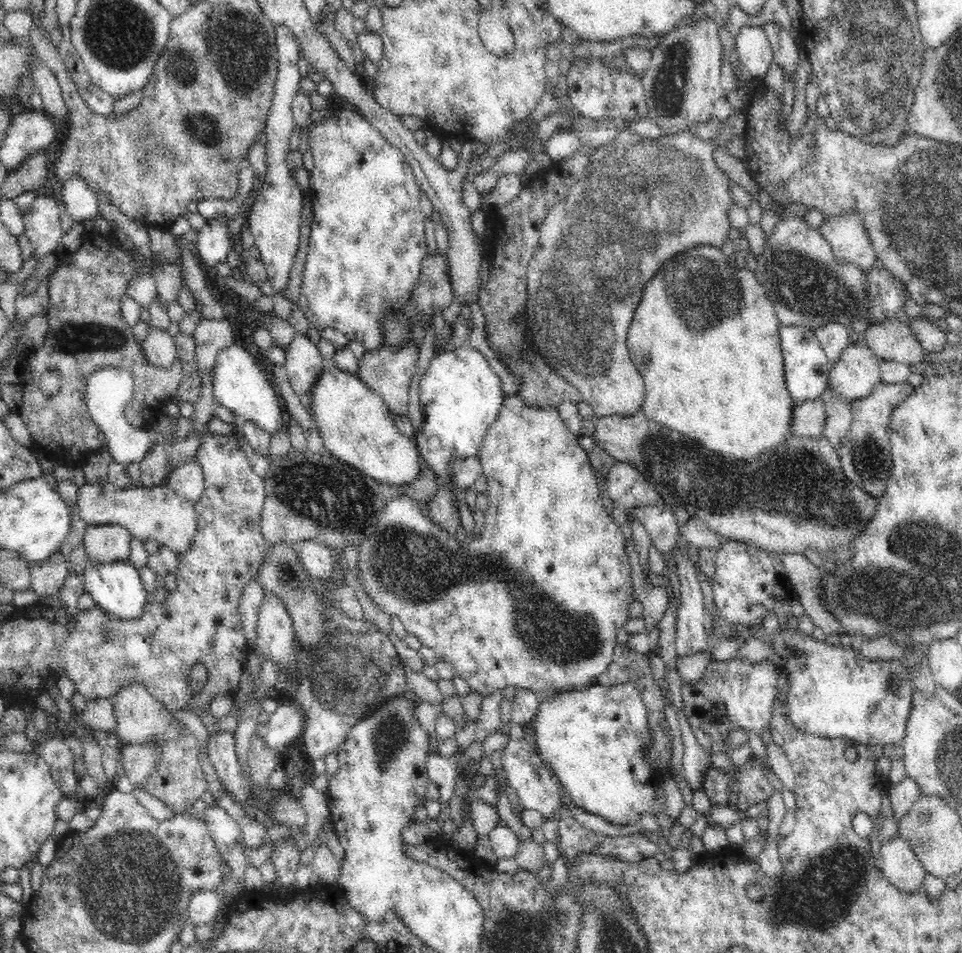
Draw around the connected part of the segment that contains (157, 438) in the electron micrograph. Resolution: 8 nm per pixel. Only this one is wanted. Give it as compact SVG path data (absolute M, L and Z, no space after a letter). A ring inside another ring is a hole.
M102 367L94 371L87 380L88 392L86 393L87 406L91 420L96 427L104 434L106 452L112 463L122 464L124 467L132 464L140 464L150 450L156 446L167 446L170 448L174 442L184 442L196 433L196 419L180 417L176 429L168 433L158 431L154 426L146 428L132 426L126 419L125 407L133 398L134 381L130 371L116 367Z

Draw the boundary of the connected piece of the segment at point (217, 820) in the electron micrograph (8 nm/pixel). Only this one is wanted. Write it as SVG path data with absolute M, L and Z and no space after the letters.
M218 804L206 806L202 817L219 850L225 853L235 843L241 842L243 832L238 822Z

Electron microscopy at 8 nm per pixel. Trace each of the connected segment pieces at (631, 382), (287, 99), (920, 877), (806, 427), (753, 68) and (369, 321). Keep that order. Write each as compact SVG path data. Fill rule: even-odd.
M626 128L620 131L610 144L599 146L592 151L590 162L585 166L585 175L572 185L566 198L550 207L545 221L541 224L540 240L529 260L527 270L528 296L526 296L524 312L517 321L524 322L524 337L530 341L530 345L534 345L534 349L546 359L546 363L550 365L550 369L554 370L554 373L572 383L580 392L581 401L587 402L592 407L596 419L606 417L632 418L638 412L643 412L644 402L646 402L646 397L644 397L646 388L638 367L630 358L627 338L636 307L640 304L649 280L658 272L662 264L672 258L674 254L704 244L721 248L729 238L728 233L731 226L728 214L730 214L730 206L733 204L730 197L730 185L728 185L730 179L716 165L712 157L714 148L714 140L700 139L690 130L665 134L657 139L651 139L640 136L635 130ZM618 208L622 210L620 214L616 214L616 212L592 212L592 210L618 210Z
M286 24L275 26L275 37L278 43L278 74L273 94L273 103L267 116L265 132L267 143L265 146L266 171L263 189L258 194L253 209L247 217L247 225L251 228L255 238L256 248L260 251L261 261L267 270L266 280L272 284L278 294L282 294L288 286L292 264L296 252L300 248L300 218L302 214L303 192L295 177L288 169L286 157L290 152L288 138L292 134L294 121L292 117L292 100L299 91L300 75L298 60L300 56L299 39Z
M901 834L881 844L881 856L876 867L884 873L890 885L906 893L918 891L927 875L922 862L914 854L910 843Z
M820 397L815 400L796 403L792 433L807 438L823 437L827 420L826 408Z
M744 25L735 36L736 53L754 79L762 80L773 64L773 49L761 26Z
M340 109L336 116L328 116L324 120L312 123L310 127L308 144L312 147L314 158L314 168L310 174L310 206L313 207L313 218L311 223L311 234L305 267L302 274L301 292L299 305L302 312L310 323L315 325L318 331L324 328L334 328L343 332L349 340L358 340L362 342L367 351L373 351L383 345L383 318L390 315L398 317L404 323L406 331L420 330L421 324L425 318L413 308L413 290L417 287L421 272L423 269L424 257L428 254L429 249L426 246L424 237L424 220L426 216L420 211L420 188L417 177L410 170L405 162L405 156L375 129L370 121L359 111L352 112L352 109Z

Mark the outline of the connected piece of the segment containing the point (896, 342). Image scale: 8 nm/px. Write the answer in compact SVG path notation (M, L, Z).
M889 318L869 324L864 340L864 346L871 348L881 360L893 360L914 367L922 361L922 345L904 318Z

